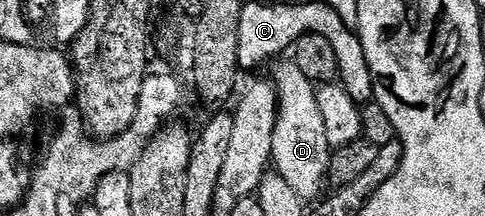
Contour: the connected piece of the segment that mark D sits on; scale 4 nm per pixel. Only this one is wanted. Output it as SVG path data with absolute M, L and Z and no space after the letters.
M295 63L288 64L278 64L278 69L271 74L279 98L272 164L276 172L280 173L283 179L287 179L291 187L295 187L299 196L306 199L317 196L320 198L321 188L324 187L325 181L327 185L327 178L331 173L331 146L327 127L323 121L323 111L319 111L314 82L309 81L307 75L303 75L303 71L299 71Z

